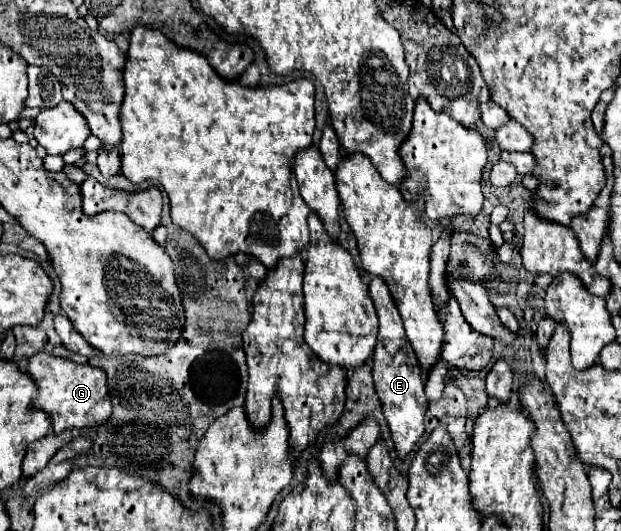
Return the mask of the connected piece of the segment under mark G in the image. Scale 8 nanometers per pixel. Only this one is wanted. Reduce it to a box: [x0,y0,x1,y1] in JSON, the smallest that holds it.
[26,351,112,433]

